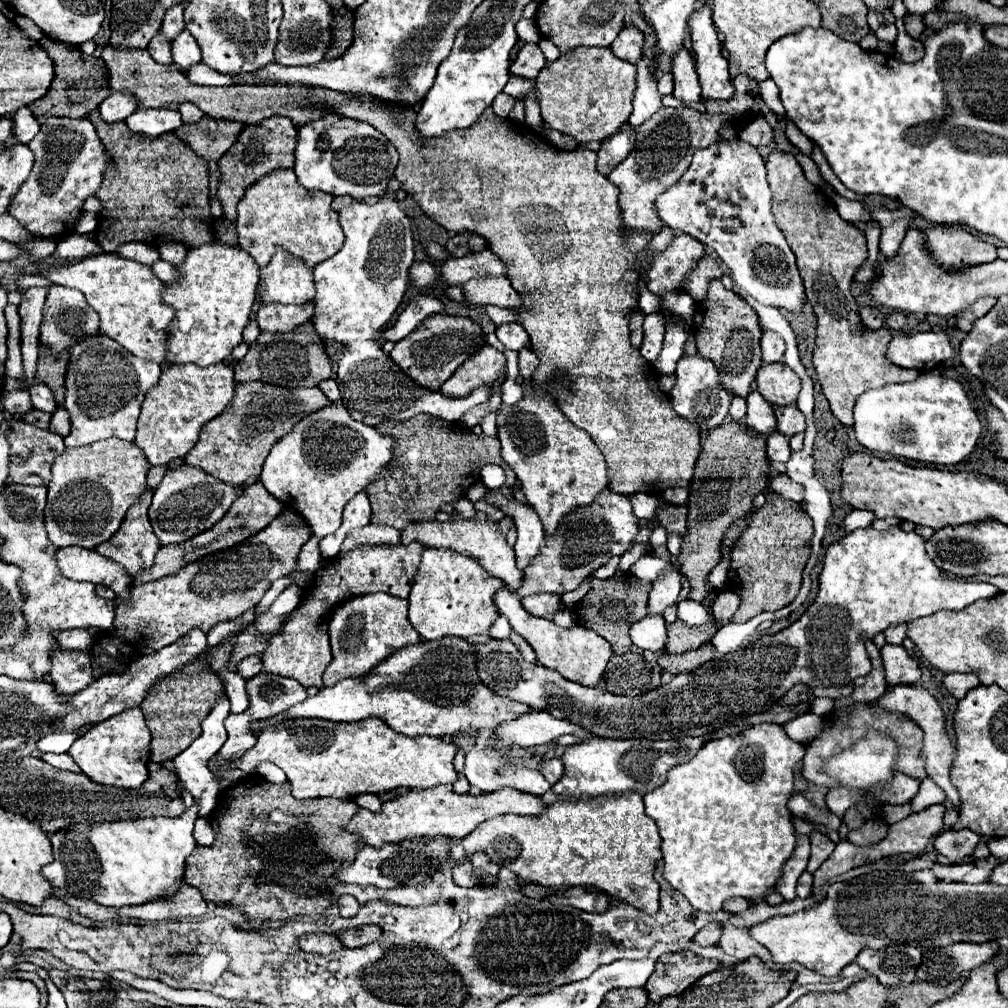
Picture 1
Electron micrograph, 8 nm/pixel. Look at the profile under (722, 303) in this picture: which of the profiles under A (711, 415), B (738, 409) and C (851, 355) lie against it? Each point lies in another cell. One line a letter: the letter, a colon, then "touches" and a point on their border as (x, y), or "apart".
A: touches (718, 373)
B: touches (739, 396)
C: apart

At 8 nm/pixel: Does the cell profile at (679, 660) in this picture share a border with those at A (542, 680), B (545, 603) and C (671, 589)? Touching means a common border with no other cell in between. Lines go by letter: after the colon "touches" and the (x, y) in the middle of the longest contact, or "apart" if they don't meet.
A: touches (682, 673)
B: apart
C: apart

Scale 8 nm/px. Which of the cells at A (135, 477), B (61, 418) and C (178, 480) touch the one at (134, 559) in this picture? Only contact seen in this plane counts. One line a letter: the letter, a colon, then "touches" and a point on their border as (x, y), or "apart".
A: touches (123, 521)
B: apart
C: touches (150, 521)

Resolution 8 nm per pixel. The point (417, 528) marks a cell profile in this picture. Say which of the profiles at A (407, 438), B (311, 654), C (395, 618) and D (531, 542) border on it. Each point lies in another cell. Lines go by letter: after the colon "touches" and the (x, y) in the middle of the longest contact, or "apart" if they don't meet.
A: touches (415, 520)
B: touches (413, 542)
C: apart
D: touches (516, 559)

